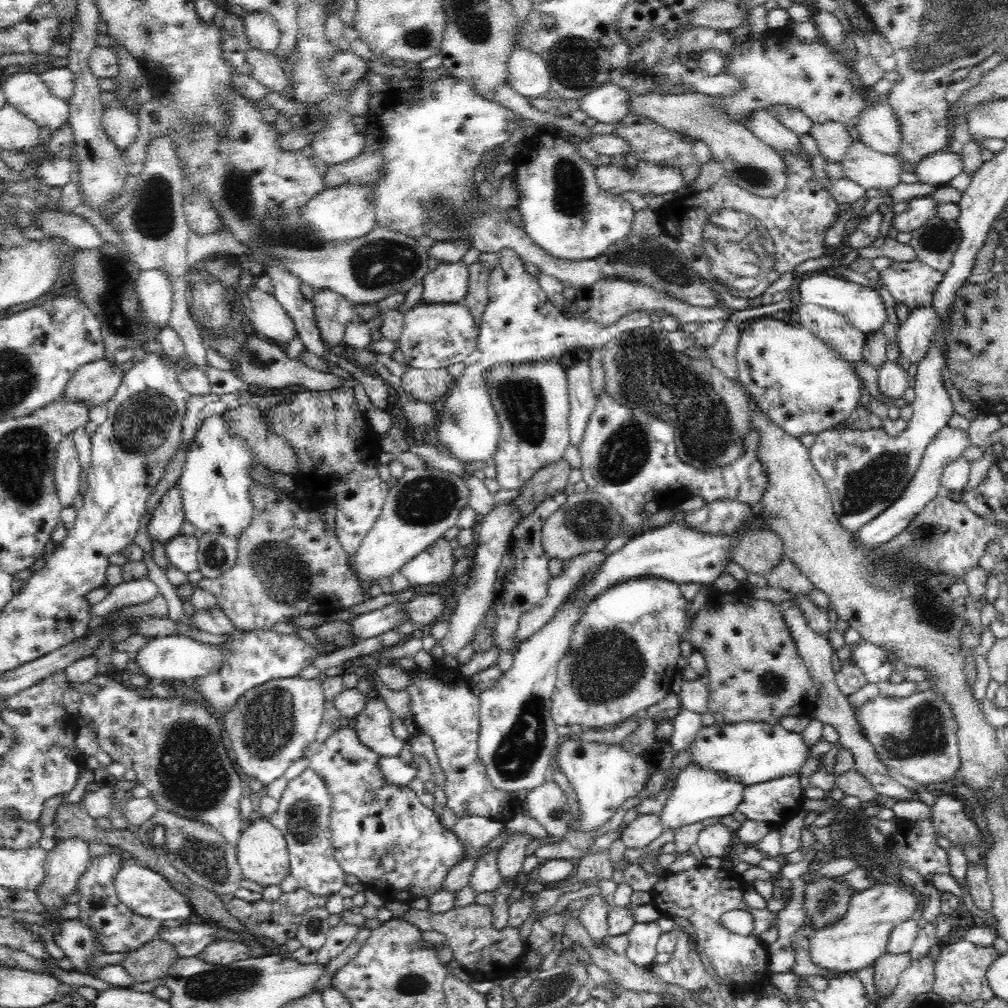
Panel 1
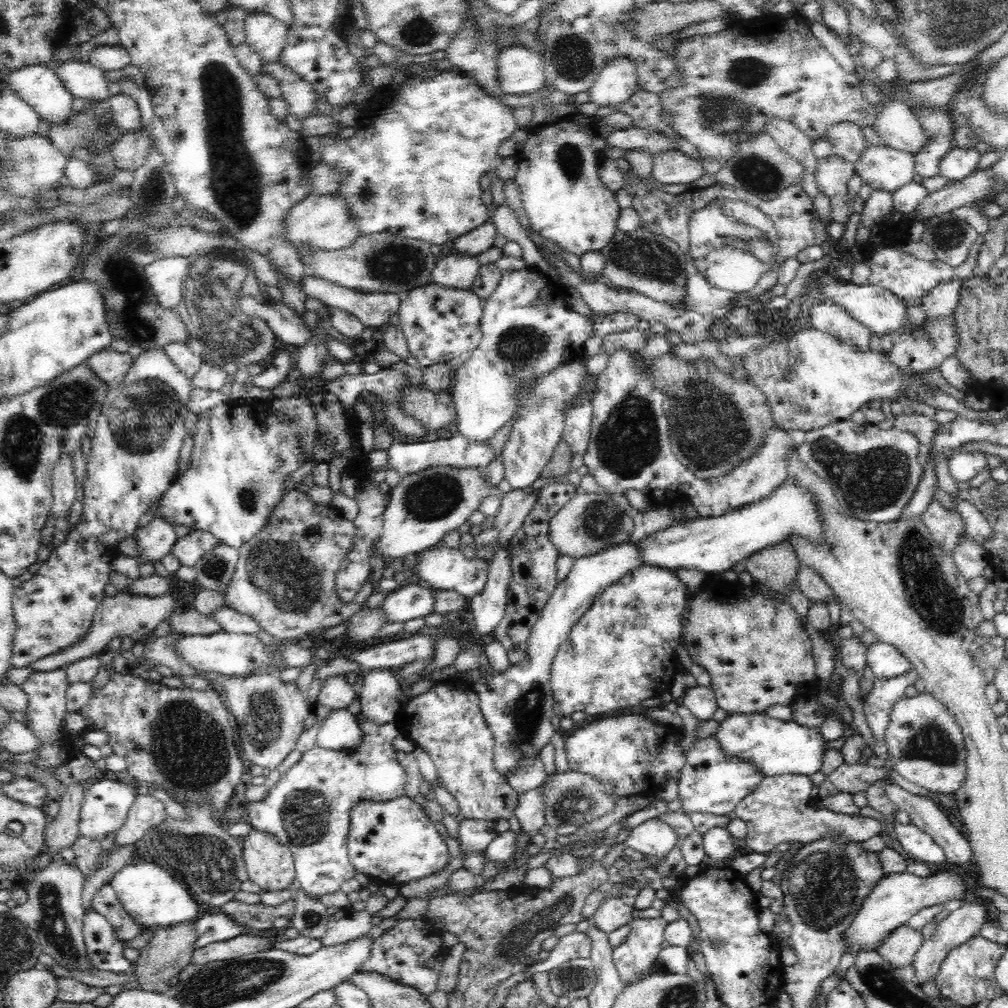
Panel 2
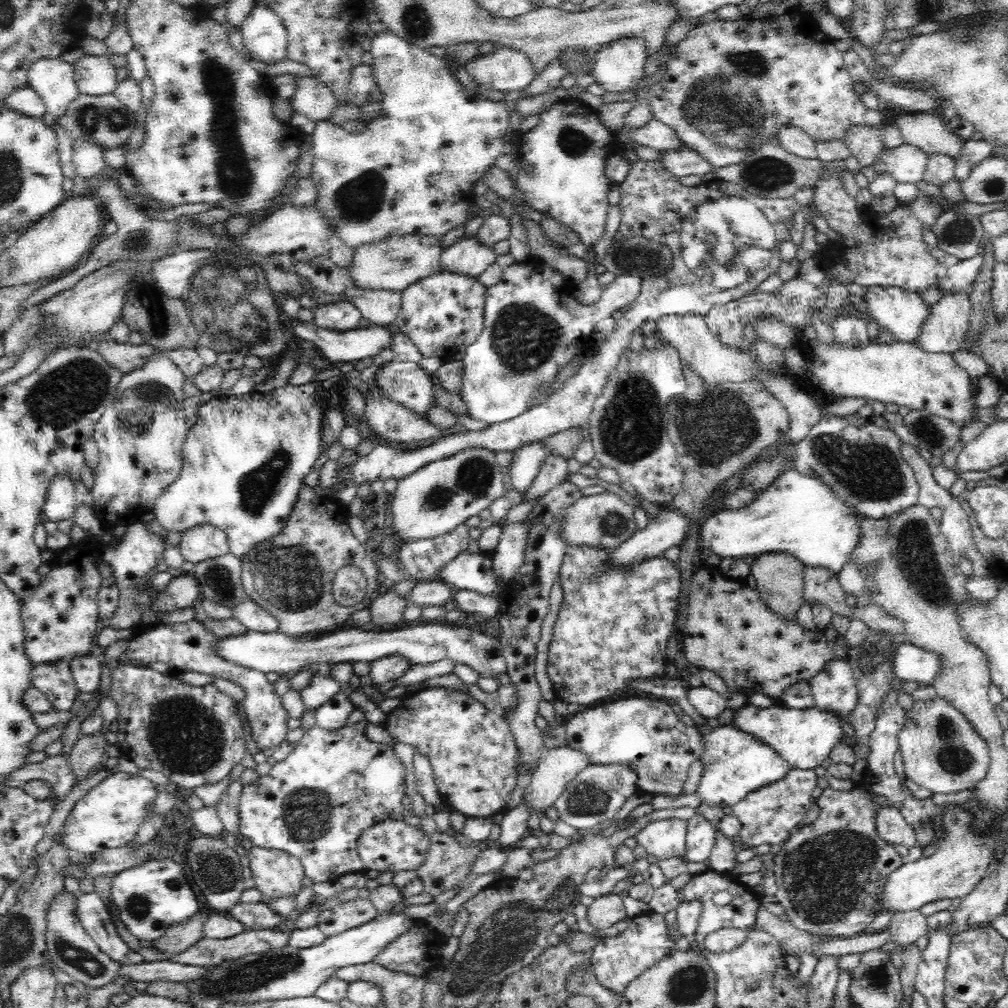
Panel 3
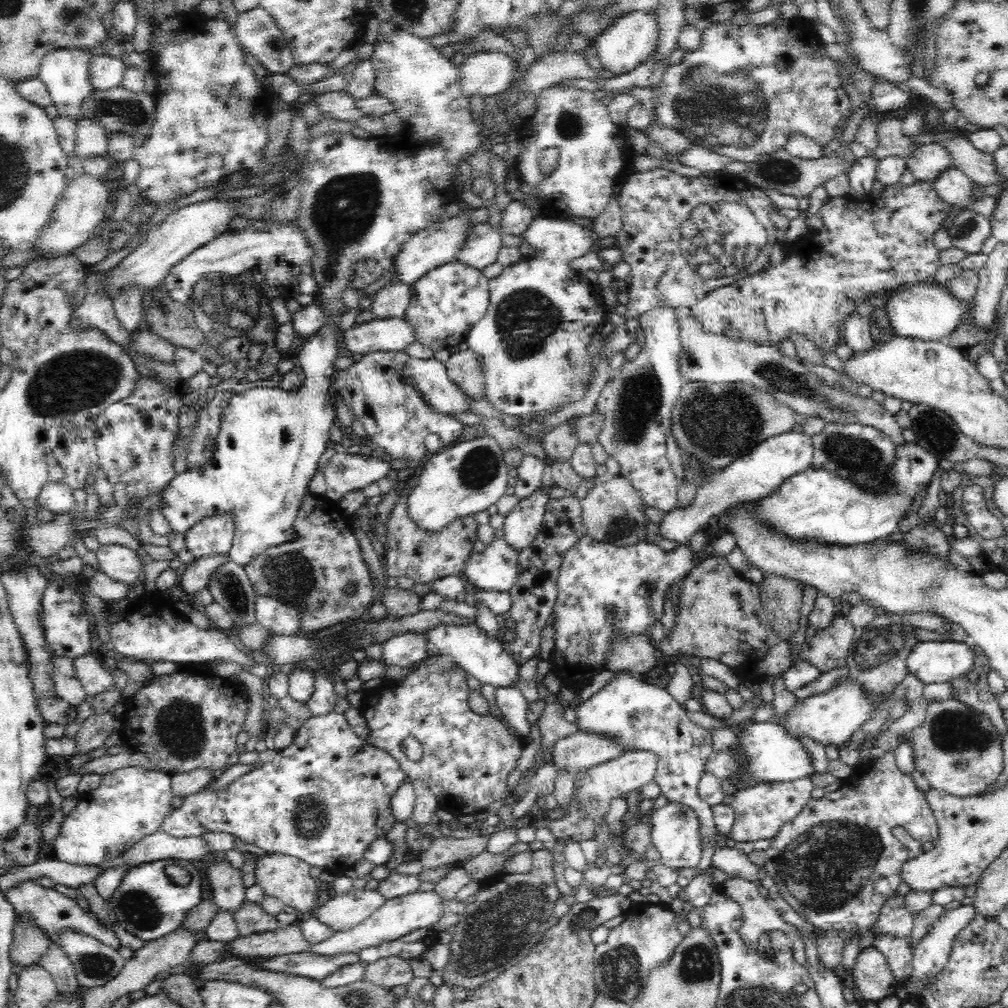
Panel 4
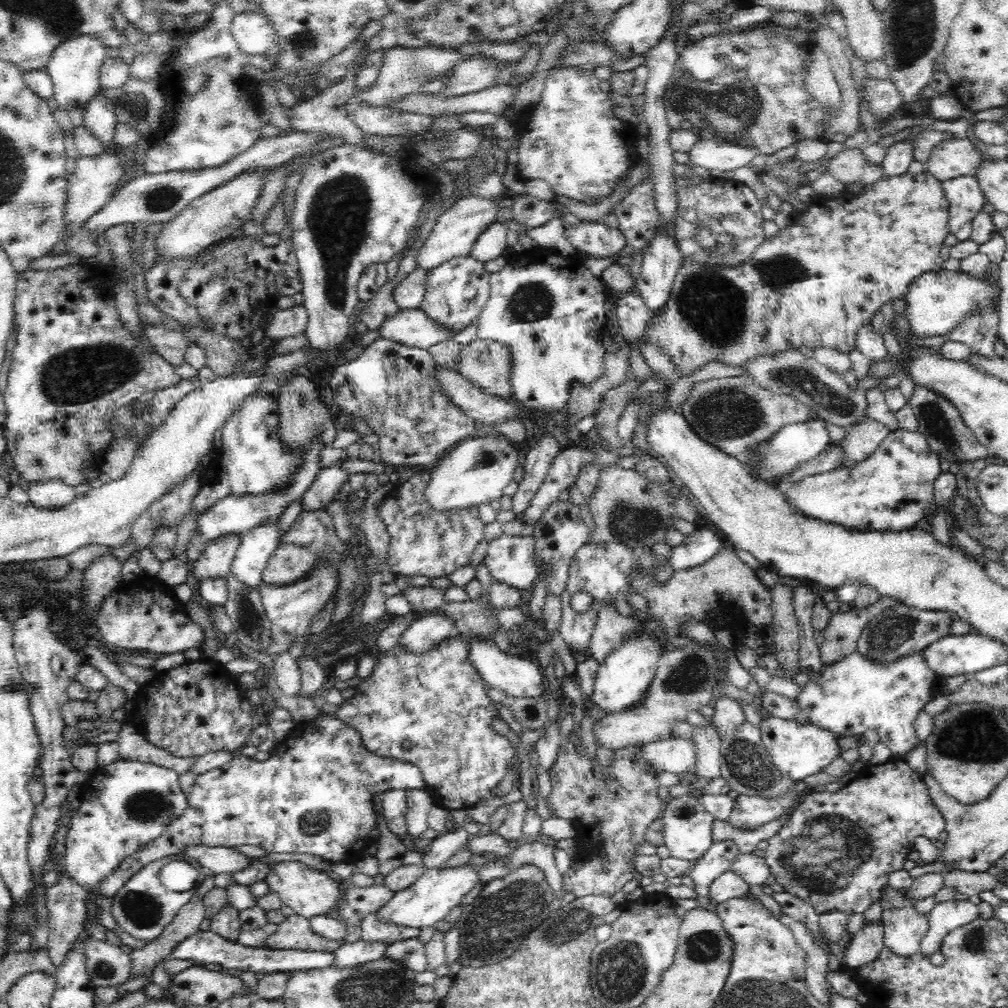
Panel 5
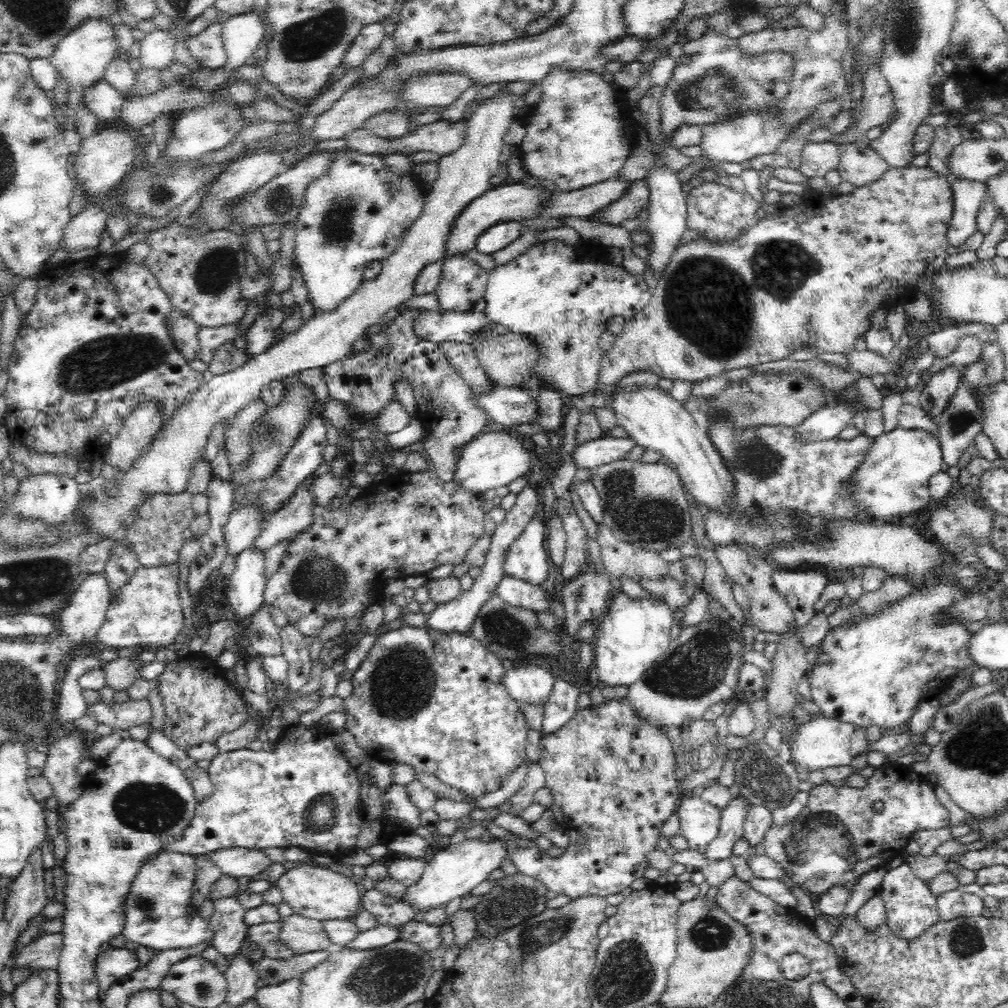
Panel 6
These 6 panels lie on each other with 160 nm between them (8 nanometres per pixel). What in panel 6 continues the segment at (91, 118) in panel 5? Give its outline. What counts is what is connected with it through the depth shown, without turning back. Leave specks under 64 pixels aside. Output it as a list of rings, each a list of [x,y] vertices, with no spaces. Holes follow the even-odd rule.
[[[104,78],[86,88],[84,97],[101,126],[114,125],[120,121],[124,96],[116,91]]]

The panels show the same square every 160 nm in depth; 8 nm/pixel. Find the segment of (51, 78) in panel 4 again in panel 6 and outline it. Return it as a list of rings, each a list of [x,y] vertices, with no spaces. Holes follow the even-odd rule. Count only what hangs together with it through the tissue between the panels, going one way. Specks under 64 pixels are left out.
[[[88,19],[60,40],[50,60],[65,84],[70,84],[74,90],[86,90],[102,80],[107,67],[118,58],[119,50],[112,23],[106,19]]]

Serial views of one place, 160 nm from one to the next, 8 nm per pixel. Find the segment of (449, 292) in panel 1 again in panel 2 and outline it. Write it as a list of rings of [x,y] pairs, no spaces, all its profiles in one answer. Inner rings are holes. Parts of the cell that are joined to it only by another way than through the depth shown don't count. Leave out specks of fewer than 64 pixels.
[[[496,246],[479,255],[450,252],[437,260],[430,281],[444,287],[470,289],[480,266],[495,263],[502,256],[502,249]]]

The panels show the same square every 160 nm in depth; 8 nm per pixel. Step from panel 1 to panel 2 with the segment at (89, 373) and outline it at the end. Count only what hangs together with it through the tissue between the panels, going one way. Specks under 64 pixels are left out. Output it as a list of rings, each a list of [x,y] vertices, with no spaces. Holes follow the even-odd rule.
[[[112,348],[100,349],[100,352],[96,352],[85,360],[94,375],[98,376],[98,379],[102,379],[108,390],[117,384],[120,384],[129,368],[132,366],[132,356],[127,352],[118,352]]]

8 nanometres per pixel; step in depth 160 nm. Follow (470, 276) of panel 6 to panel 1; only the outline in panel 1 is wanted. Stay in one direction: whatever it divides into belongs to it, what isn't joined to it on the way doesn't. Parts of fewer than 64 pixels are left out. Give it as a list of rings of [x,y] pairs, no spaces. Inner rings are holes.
[[[463,301],[455,303],[417,303],[404,315],[404,328],[398,342],[409,366],[421,369],[447,368],[465,362],[476,350],[479,328]]]

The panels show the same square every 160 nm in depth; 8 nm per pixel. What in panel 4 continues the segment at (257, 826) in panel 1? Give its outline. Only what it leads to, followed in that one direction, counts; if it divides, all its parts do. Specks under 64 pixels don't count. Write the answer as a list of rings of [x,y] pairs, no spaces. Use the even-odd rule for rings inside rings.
[[[266,854],[263,857],[254,857],[256,861],[256,883],[264,889],[267,899],[282,900],[286,906],[295,908],[297,914],[303,917],[318,907],[318,879],[310,875],[310,865],[295,856],[284,854]]]

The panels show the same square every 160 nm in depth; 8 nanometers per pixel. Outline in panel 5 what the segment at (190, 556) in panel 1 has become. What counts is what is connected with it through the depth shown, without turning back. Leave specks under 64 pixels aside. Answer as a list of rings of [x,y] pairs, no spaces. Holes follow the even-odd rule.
[[[316,439],[308,448],[299,469],[293,474],[291,481],[283,489],[272,489],[265,495],[228,495],[221,501],[215,502],[210,510],[202,513],[198,518],[198,530],[209,543],[218,540],[220,536],[228,534],[244,534],[249,529],[259,525],[276,523],[287,506],[301,498],[308,490],[311,482],[316,478],[320,468],[320,452],[324,448],[322,439]]]

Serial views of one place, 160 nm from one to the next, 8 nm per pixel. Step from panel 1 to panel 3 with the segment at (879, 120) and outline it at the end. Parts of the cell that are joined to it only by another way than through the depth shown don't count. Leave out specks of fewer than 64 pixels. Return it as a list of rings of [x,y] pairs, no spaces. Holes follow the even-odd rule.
[[[902,111],[894,118],[894,126],[900,131],[903,142],[930,154],[945,154],[954,161],[962,156],[963,140],[946,129],[945,118],[928,112]]]

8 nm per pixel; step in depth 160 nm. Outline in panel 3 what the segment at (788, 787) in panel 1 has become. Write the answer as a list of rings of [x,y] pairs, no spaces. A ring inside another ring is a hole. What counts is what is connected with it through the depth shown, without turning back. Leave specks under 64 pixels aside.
[[[792,769],[788,772],[788,776],[780,778],[772,782],[772,784],[764,785],[762,788],[757,788],[754,792],[750,792],[744,800],[740,800],[737,804],[732,806],[732,815],[736,815],[742,823],[742,828],[738,835],[743,841],[745,847],[756,848],[760,844],[780,844],[784,839],[794,830],[802,818],[806,814],[814,802],[812,798],[812,791],[816,788],[818,776],[814,770],[800,770]]]

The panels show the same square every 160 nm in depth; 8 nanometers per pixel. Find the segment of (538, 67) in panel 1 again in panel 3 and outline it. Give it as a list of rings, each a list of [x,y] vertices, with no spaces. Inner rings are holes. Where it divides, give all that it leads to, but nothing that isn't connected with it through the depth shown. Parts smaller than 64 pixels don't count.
[[[499,46],[492,54],[475,56],[464,69],[479,88],[498,90],[504,94],[524,90],[536,76],[526,54]]]

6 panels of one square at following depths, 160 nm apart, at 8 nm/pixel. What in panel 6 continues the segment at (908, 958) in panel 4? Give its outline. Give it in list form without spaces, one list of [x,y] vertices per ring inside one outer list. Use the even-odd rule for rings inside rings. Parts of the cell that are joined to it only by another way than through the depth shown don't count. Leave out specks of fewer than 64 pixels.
[[[898,860],[895,864],[887,867],[878,894],[884,899],[887,914],[886,923],[894,935],[912,940],[940,920],[937,898],[936,895],[930,893],[929,883],[916,877],[916,873],[912,871],[912,867],[905,860]]]

